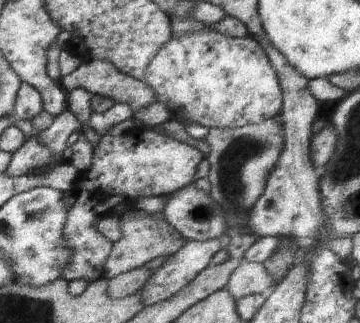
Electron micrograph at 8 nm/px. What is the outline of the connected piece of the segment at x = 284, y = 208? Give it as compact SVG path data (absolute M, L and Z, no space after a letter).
M271 44L261 45L276 71L283 92L282 111L279 114L283 118L284 146L267 180L264 192L253 206L248 226L250 232L258 239L263 236L285 238L287 235L289 238L313 237L319 241L326 230L326 220L318 190L320 176L315 173L310 158L310 141L313 135L311 125L320 113L318 101L308 92L309 80L303 77L303 74L300 74Z

